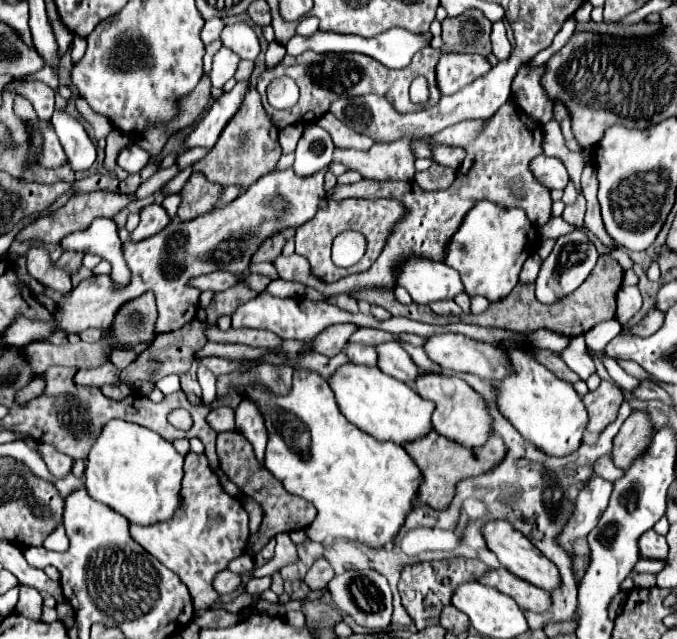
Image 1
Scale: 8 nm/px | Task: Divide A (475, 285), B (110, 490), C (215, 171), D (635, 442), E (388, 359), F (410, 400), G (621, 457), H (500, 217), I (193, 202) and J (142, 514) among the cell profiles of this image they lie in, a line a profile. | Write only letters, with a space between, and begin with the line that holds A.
A H
B J
C
D G
E
F
I

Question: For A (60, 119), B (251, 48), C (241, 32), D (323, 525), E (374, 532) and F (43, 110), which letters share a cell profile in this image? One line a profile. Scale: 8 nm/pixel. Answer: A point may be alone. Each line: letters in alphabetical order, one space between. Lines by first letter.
A
B C
D E
F

